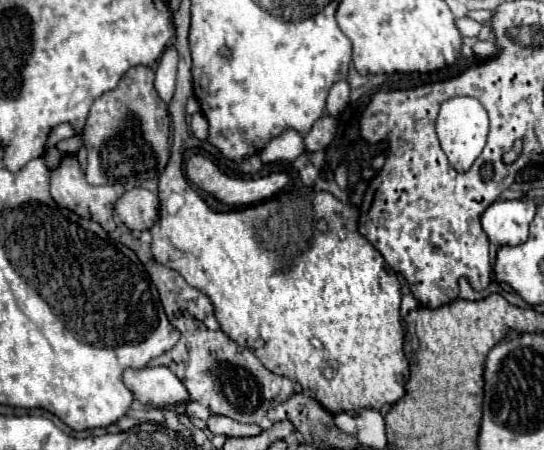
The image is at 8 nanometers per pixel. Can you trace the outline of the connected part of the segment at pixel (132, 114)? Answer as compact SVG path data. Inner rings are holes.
M137 65L125 73L115 91L103 93L93 103L81 133L89 155L85 173L91 185L139 185L163 173L169 161L169 115L153 87L153 77L149 67Z

